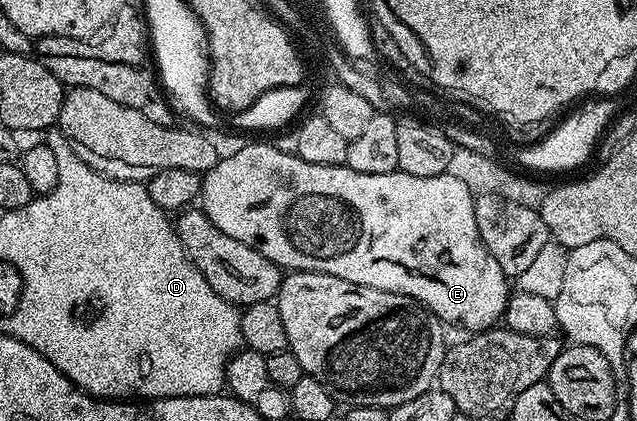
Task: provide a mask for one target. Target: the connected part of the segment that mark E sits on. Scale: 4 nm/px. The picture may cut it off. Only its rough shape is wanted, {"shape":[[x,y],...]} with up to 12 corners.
{"shape":[[270,143],[202,175],[216,229],[291,271],[487,330],[508,276],[448,174]]}

